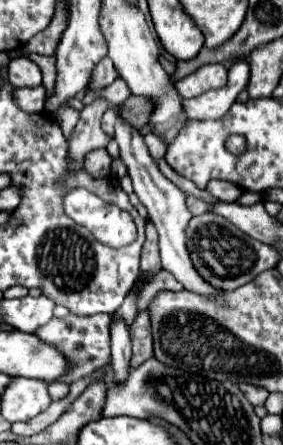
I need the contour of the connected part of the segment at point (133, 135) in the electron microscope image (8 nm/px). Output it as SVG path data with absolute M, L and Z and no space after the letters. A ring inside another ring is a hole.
M116 119L116 135L114 135L114 141L118 143L120 147L120 157L124 159L126 167L128 167L128 175L134 183L134 193L138 195L140 203L148 209L148 217L150 221L154 223L158 235L160 235L160 259L162 259L162 269L170 271L182 285L184 289L188 291L194 291L194 293L200 293L200 295L206 295L210 299L218 297L220 295L220 289L208 285L198 273L196 269L192 267L192 261L190 261L190 255L186 251L186 225L188 221L192 219L192 213L188 211L184 199L186 199L186 193L182 193L172 181L168 181L160 169L154 165L146 145L144 145L144 139L142 135L138 133L138 129L130 127L128 123L124 123L122 119Z

